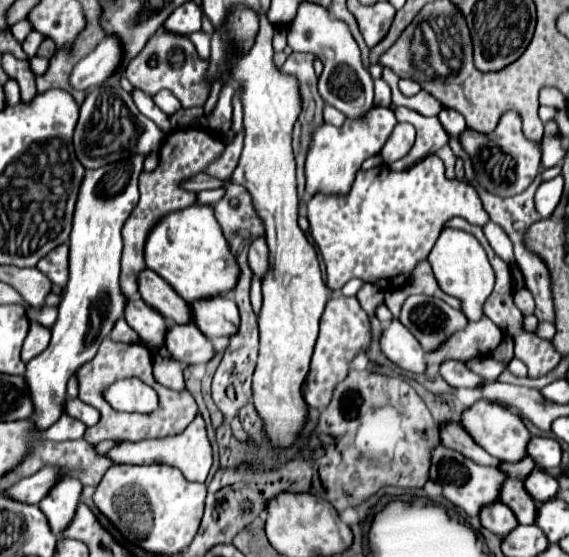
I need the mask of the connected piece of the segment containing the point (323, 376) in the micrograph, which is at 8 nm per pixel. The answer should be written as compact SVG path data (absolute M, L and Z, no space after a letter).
M338 297L328 301L326 311L322 315L320 321L320 335L318 335L318 343L312 355L312 363L310 363L310 373L306 377L302 395L306 405L320 409L326 407L326 403L330 403L330 391L334 389L334 383L338 383L338 379L344 379L346 371L350 369L352 359L364 351L370 345L370 325L368 325L368 315L362 311L360 303L356 297Z

